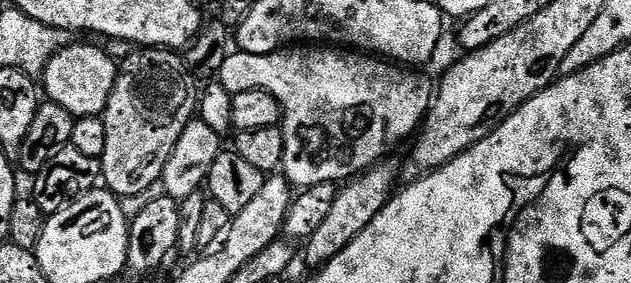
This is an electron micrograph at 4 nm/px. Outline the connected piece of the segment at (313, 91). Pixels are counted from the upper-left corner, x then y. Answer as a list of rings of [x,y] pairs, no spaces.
[[[298,45],[293,49],[273,51],[270,55],[235,50],[226,55],[216,79],[231,96],[245,91],[263,91],[266,94],[263,96],[278,104],[284,141],[280,171],[286,174],[285,182],[291,188],[305,189],[321,183],[341,184],[369,171],[375,163],[383,162],[397,143],[404,142],[410,134],[413,136],[421,128],[432,102],[432,83],[430,87],[429,81],[414,71],[417,70],[366,53],[347,53],[342,49],[307,49]]]

